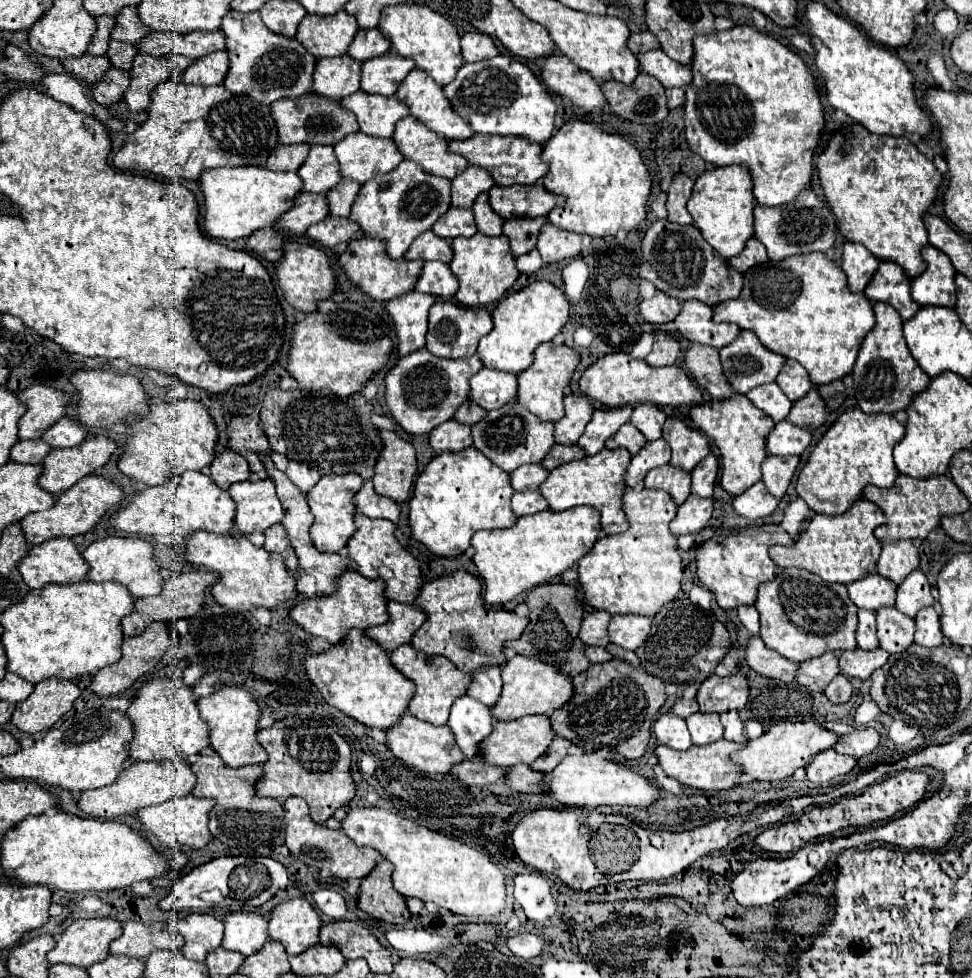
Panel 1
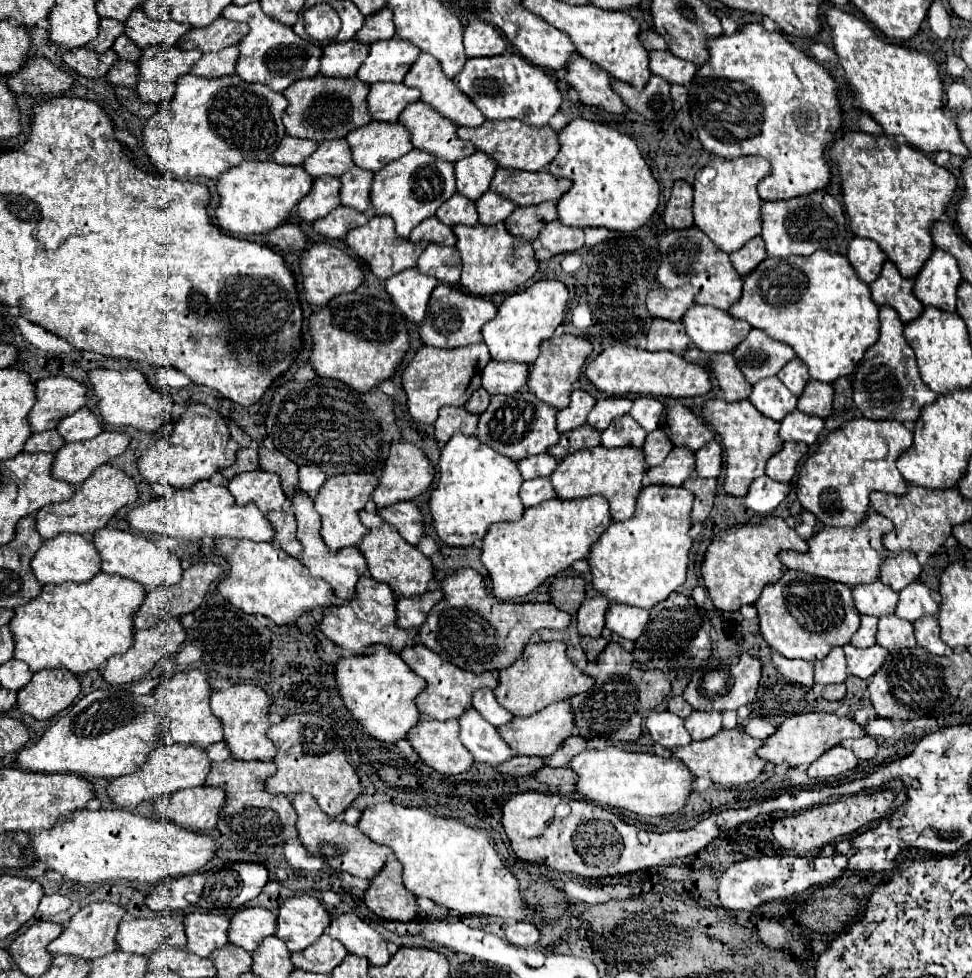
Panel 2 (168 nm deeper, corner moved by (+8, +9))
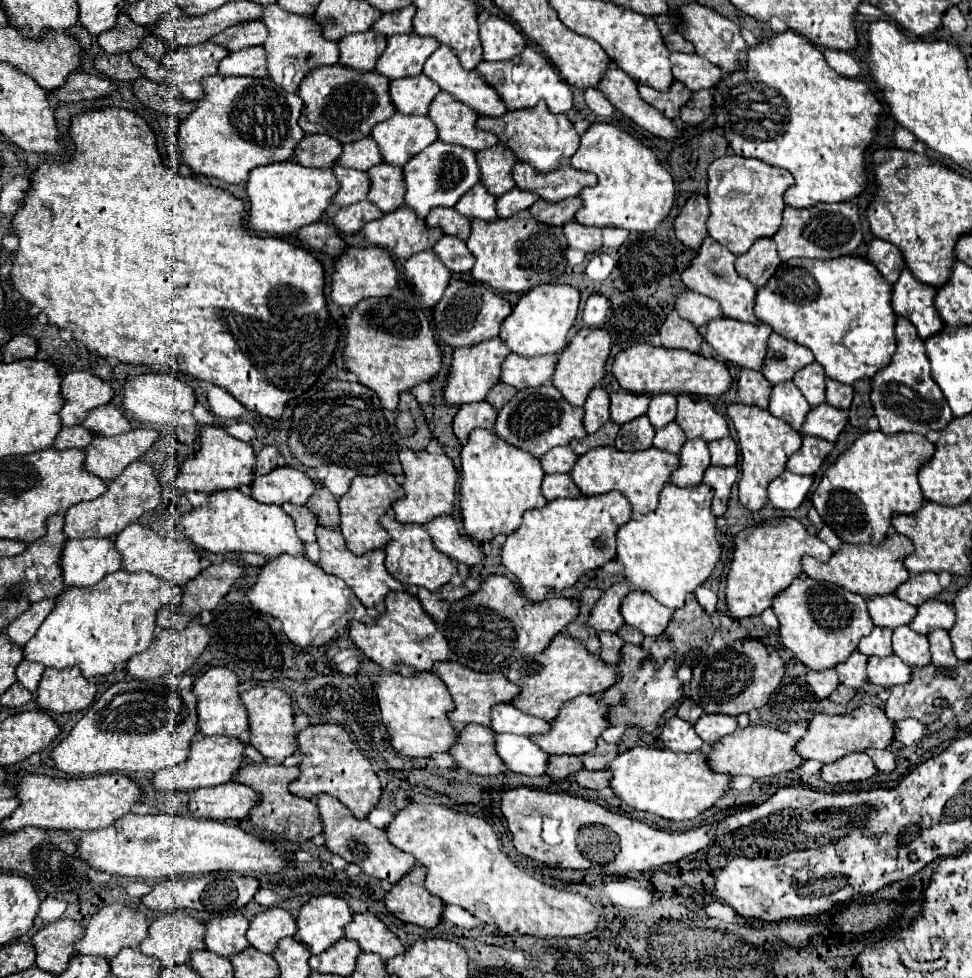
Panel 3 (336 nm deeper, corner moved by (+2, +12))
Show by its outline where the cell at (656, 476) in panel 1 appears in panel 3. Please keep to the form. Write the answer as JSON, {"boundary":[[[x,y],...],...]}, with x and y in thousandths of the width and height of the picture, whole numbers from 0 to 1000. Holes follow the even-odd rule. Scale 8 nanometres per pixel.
{"boundary":[[[721,448],[707,450],[699,462],[701,476],[692,483],[690,493],[694,497],[717,497],[723,493],[723,483],[729,479],[729,458]]]}

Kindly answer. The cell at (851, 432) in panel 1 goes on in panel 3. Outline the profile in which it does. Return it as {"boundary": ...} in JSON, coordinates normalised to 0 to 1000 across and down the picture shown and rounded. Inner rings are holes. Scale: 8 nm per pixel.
{"boundary":[[[906,440],[902,442],[890,442],[886,444],[880,454],[869,460],[861,472],[857,476],[853,476],[834,509],[836,517],[841,519],[843,528],[847,530],[847,534],[871,556],[906,556],[910,552],[910,548],[917,546],[917,530],[921,526],[941,526],[952,509],[948,505],[945,499],[945,491],[943,485],[945,481],[960,468],[962,456],[950,446],[943,444],[921,444],[921,446],[913,446]]]}

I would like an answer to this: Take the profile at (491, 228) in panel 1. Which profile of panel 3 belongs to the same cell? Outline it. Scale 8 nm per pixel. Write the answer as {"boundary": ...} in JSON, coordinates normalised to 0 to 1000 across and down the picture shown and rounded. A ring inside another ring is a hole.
{"boundary":[[[528,192],[522,198],[511,202],[511,219],[513,219],[513,223],[524,223],[536,215],[542,215],[552,204],[555,204],[555,200],[550,196]]]}

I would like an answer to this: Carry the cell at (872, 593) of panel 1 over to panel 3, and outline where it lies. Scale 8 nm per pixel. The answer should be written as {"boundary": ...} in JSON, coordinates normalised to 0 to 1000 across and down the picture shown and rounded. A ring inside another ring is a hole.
{"boundary":[[[921,607],[894,611],[892,620],[894,620],[894,628],[898,632],[898,638],[906,640],[906,642],[925,642],[925,640],[931,640],[943,628],[941,620],[925,613]]]}

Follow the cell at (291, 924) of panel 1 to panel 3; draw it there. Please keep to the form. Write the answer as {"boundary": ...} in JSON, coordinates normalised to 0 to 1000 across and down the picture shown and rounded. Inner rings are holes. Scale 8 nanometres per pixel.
{"boundary":[[[341,914],[324,916],[308,930],[308,951],[301,959],[314,965],[320,975],[330,975],[353,959],[353,949],[361,939],[361,928],[353,918]]]}

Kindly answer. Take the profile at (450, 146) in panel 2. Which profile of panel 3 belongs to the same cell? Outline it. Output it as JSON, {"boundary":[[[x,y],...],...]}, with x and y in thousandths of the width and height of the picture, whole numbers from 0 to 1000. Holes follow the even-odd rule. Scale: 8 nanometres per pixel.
{"boundary":[[[452,94],[443,106],[441,121],[452,133],[452,143],[462,147],[476,147],[478,151],[499,153],[509,149],[513,143],[507,135],[491,131],[491,115],[480,106],[470,104],[460,94]]]}

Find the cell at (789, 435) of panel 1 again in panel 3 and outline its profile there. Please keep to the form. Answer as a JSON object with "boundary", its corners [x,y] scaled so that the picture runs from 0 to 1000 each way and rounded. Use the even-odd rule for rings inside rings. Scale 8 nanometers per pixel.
{"boundary":[[[843,413],[832,421],[832,425],[826,434],[828,436],[826,444],[843,446],[847,450],[859,452],[871,431],[873,431],[873,423],[869,419],[857,417],[853,413]]]}

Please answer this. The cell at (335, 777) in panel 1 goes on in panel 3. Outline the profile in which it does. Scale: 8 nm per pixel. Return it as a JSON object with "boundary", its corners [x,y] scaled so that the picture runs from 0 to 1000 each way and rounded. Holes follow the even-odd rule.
{"boundary":[[[326,740],[310,746],[306,753],[308,767],[312,767],[312,777],[308,781],[310,793],[299,800],[297,808],[310,816],[326,816],[328,812],[338,812],[351,818],[363,834],[378,836],[378,832],[388,824],[392,816],[392,800],[382,785],[378,773],[363,761],[361,753],[349,740]]]}

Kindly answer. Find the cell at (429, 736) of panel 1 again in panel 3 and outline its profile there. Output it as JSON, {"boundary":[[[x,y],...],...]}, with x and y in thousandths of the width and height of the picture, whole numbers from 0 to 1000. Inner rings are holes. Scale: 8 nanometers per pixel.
{"boundary":[[[483,740],[472,746],[472,759],[464,765],[474,787],[493,793],[511,793],[522,789],[520,779],[509,767],[509,748],[499,742]]]}

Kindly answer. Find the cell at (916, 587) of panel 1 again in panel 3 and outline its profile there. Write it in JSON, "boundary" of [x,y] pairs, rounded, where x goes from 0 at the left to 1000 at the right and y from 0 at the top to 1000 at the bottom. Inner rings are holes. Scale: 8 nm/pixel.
{"boundary":[[[954,613],[948,618],[948,622],[943,622],[943,630],[939,632],[939,636],[935,638],[941,646],[954,650],[956,646],[962,644],[978,644],[983,638],[983,626],[978,624],[978,620],[966,616],[966,613]]]}

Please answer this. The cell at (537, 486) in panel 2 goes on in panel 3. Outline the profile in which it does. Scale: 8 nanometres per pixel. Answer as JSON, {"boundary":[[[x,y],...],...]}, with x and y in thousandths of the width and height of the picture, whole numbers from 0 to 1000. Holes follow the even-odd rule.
{"boundary":[[[563,485],[559,489],[559,497],[557,497],[559,505],[563,511],[571,511],[571,509],[583,509],[583,507],[596,507],[596,499],[590,495],[585,485]]]}

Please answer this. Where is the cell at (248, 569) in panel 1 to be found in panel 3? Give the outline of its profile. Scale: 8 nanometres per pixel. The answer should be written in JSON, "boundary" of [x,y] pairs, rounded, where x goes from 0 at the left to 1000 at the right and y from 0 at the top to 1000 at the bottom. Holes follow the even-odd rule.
{"boundary":[[[289,566],[277,573],[254,609],[264,624],[287,632],[293,638],[293,650],[310,663],[336,661],[357,646],[361,634],[386,636],[351,591],[332,585],[326,577],[310,569]]]}

